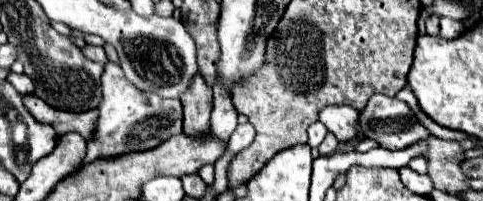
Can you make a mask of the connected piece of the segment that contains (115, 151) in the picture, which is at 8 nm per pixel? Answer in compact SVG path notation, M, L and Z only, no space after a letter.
M109 62L101 76L103 100L99 104L99 122L95 138L87 142L87 156L83 164L89 164L97 158L121 156L127 152L141 152L155 148L183 132L183 110L179 98L167 100L153 92L143 92L135 88L125 76L119 64Z

